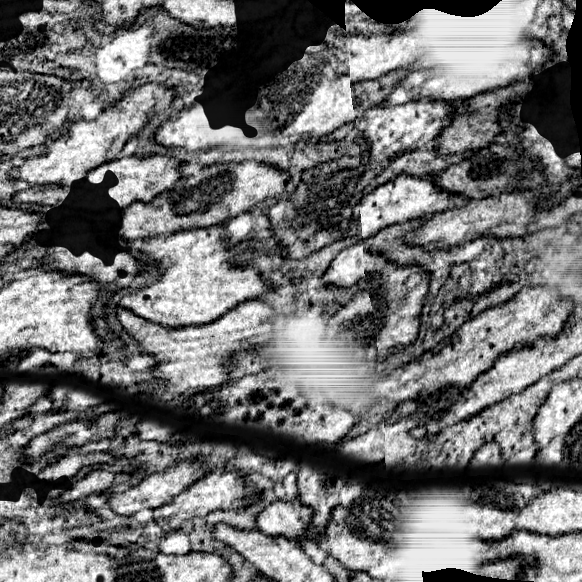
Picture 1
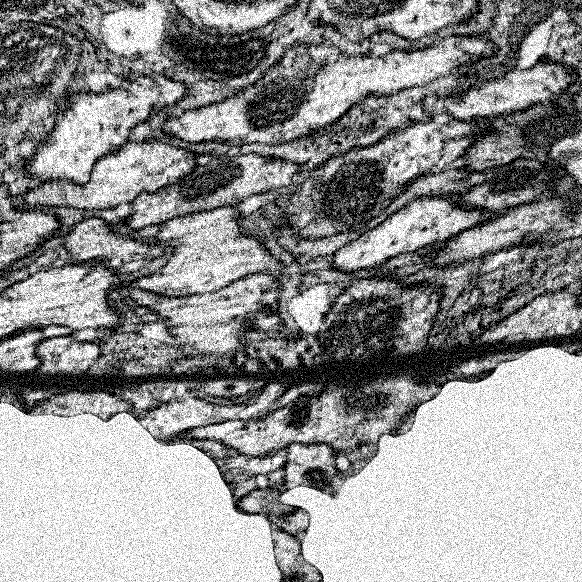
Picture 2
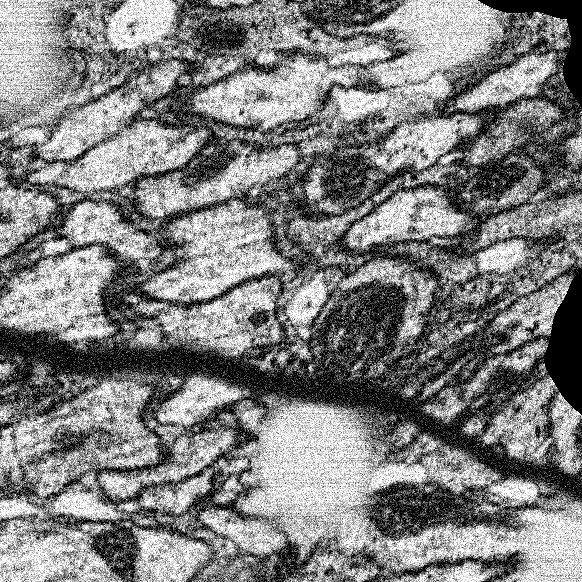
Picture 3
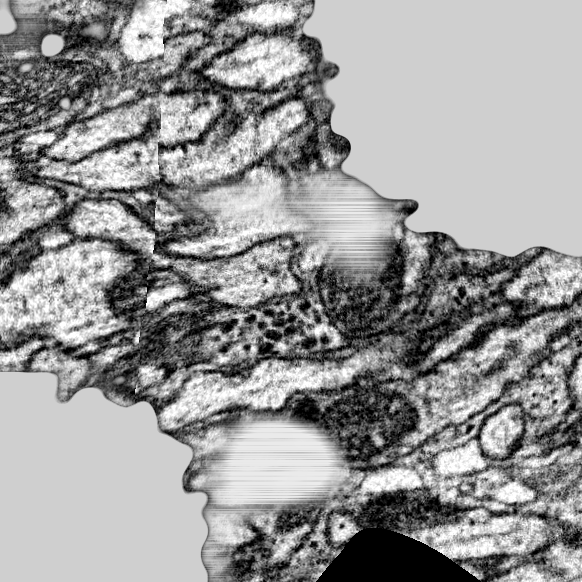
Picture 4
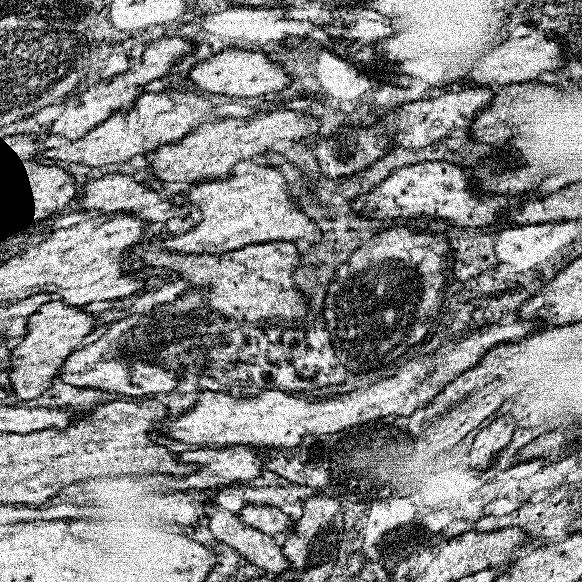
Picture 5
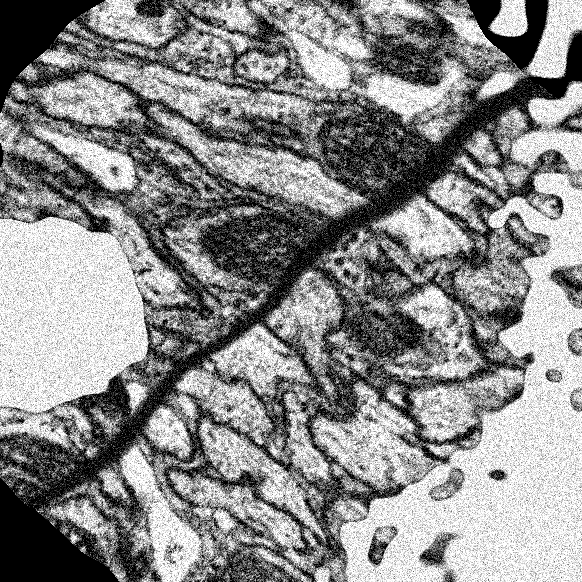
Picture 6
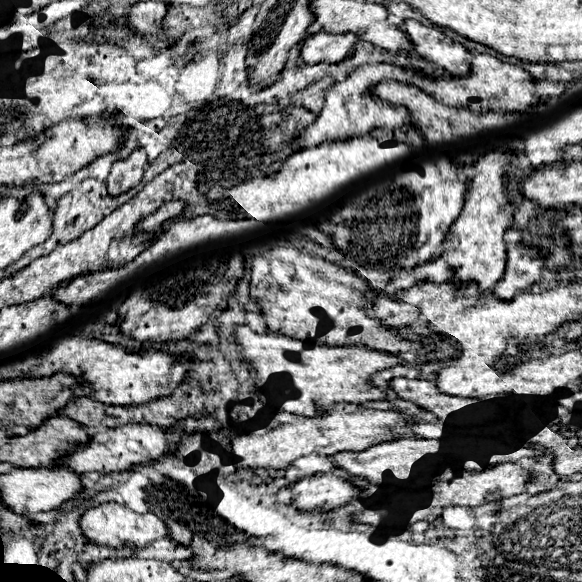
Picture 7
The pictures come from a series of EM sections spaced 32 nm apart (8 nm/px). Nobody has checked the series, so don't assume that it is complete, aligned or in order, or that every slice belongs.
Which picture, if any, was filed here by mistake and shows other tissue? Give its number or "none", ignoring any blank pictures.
none

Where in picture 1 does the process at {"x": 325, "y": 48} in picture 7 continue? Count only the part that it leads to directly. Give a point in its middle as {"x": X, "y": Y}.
{"x": 285, "y": 519}

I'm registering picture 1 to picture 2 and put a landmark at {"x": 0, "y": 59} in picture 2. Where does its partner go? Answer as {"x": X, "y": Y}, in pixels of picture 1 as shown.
{"x": 1, "y": 103}

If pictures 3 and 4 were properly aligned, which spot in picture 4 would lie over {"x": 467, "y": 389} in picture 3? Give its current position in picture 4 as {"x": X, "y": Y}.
{"x": 480, "y": 356}

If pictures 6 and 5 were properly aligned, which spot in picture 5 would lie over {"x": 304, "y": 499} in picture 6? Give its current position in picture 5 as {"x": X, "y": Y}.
{"x": 93, "y": 160}

